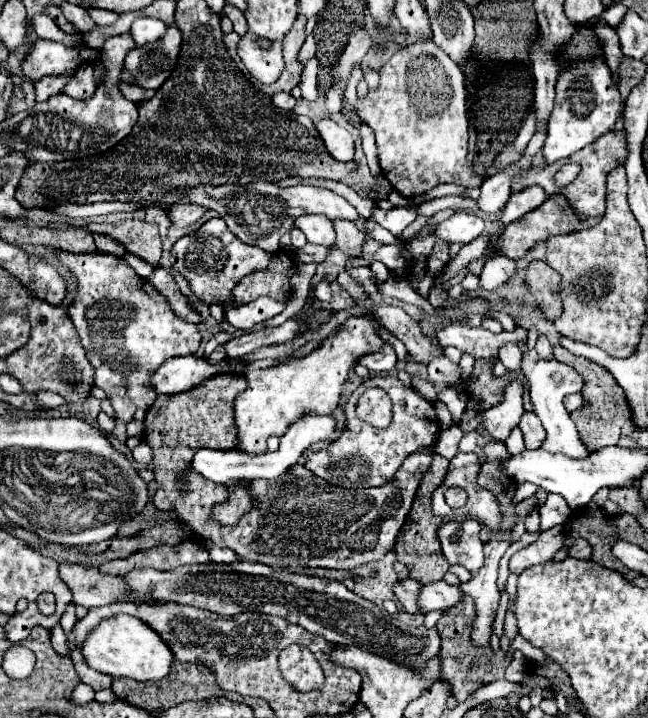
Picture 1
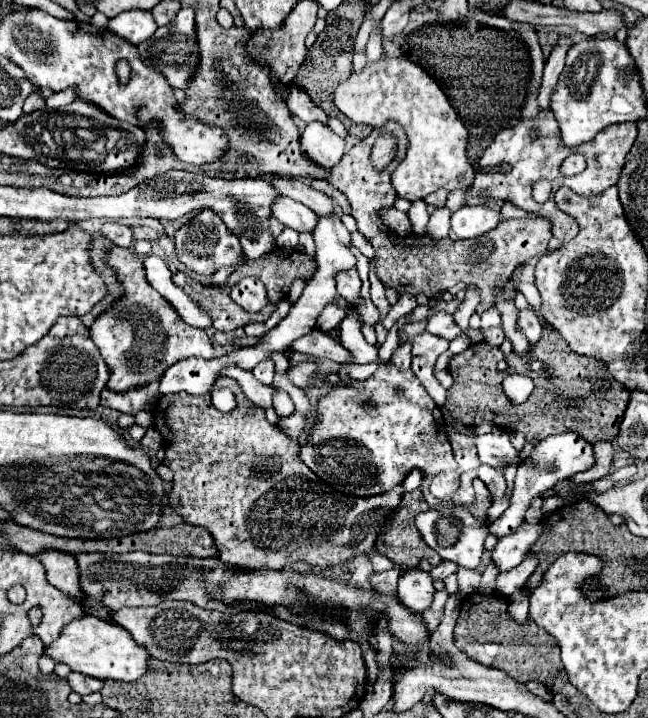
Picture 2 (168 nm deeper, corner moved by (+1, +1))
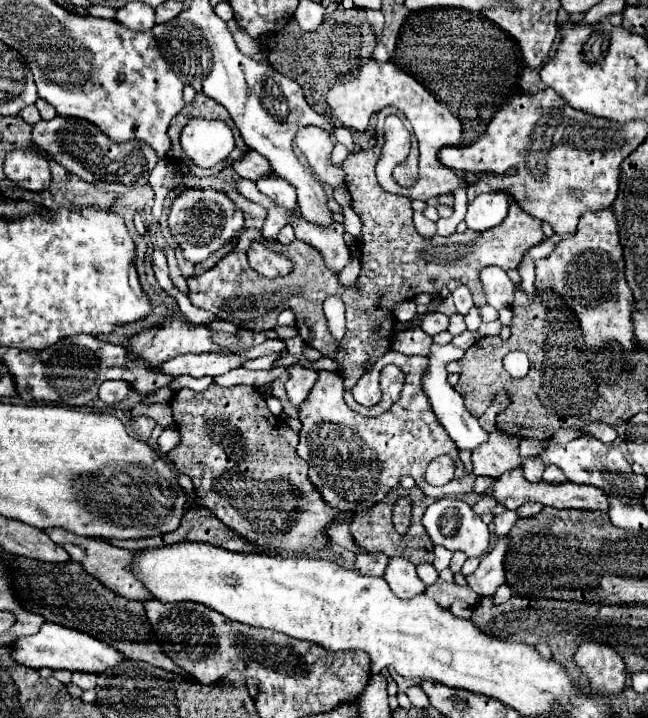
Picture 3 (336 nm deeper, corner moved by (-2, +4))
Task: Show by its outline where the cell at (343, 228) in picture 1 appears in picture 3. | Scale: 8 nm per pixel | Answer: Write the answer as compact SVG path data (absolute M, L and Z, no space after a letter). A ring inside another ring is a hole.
M248 151L246 155L242 155L242 159L234 161L232 169L242 179L250 179L250 181L258 181L260 177L268 177L268 173L274 173L272 165L268 165L268 161L264 161L264 157L260 157L260 153L256 151Z

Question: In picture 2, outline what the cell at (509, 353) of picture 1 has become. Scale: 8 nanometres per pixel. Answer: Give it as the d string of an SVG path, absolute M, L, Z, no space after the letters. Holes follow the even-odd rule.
M501 326L483 330L483 336L485 336L485 340L487 340L489 344L493 344L495 348L499 348L499 346L501 346L501 342L503 342L503 338L505 338L505 334L503 334L503 328L501 328Z

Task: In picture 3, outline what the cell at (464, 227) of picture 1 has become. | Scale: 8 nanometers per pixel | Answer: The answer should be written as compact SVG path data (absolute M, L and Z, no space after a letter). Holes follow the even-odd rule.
M504 193L478 195L474 201L468 203L464 221L472 231L486 231L500 225L506 219L508 207L510 207L510 201Z

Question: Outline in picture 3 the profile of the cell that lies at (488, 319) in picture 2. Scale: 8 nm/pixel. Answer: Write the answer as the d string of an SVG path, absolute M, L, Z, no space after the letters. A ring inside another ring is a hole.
M486 267L480 273L480 281L486 291L486 299L494 309L512 307L514 301L514 283L500 267Z

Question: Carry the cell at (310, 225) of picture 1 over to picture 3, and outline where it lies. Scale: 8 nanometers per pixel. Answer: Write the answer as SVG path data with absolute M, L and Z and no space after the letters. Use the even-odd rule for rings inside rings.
M276 175L264 177L256 181L256 185L264 195L268 195L274 201L274 205L280 205L282 209L288 209L292 213L298 211L296 209L296 189L292 189L292 185L286 183L282 177L276 177Z

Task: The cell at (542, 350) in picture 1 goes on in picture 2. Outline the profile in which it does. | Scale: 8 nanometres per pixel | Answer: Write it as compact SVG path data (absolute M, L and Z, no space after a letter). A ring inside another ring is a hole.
M531 306L519 312L517 326L519 326L521 332L525 332L529 342L537 342L541 338L541 330L543 328L541 328L541 322L539 322L539 318L537 318L537 314L535 314L535 310Z

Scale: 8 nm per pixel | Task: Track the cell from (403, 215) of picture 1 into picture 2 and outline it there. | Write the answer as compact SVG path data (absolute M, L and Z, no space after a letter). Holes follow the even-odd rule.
M423 200L419 202L413 202L411 204L411 210L407 212L409 220L411 220L411 226L413 226L413 232L417 234L423 234L425 232L425 226L427 226L427 220L429 220L429 214L427 214L427 206Z

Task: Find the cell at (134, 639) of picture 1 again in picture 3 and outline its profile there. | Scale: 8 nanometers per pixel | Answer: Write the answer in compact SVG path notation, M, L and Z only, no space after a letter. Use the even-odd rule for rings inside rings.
M44 623L40 627L40 631L32 637L20 637L12 643L14 647L14 659L20 665L26 667L50 667L50 669L68 669L68 671L88 671L88 673L102 673L106 669L112 669L116 665L120 665L120 661L124 661L126 657L122 653L116 653L116 649L112 649L112 645L106 645L104 641L86 635L78 629L68 629L56 623Z

